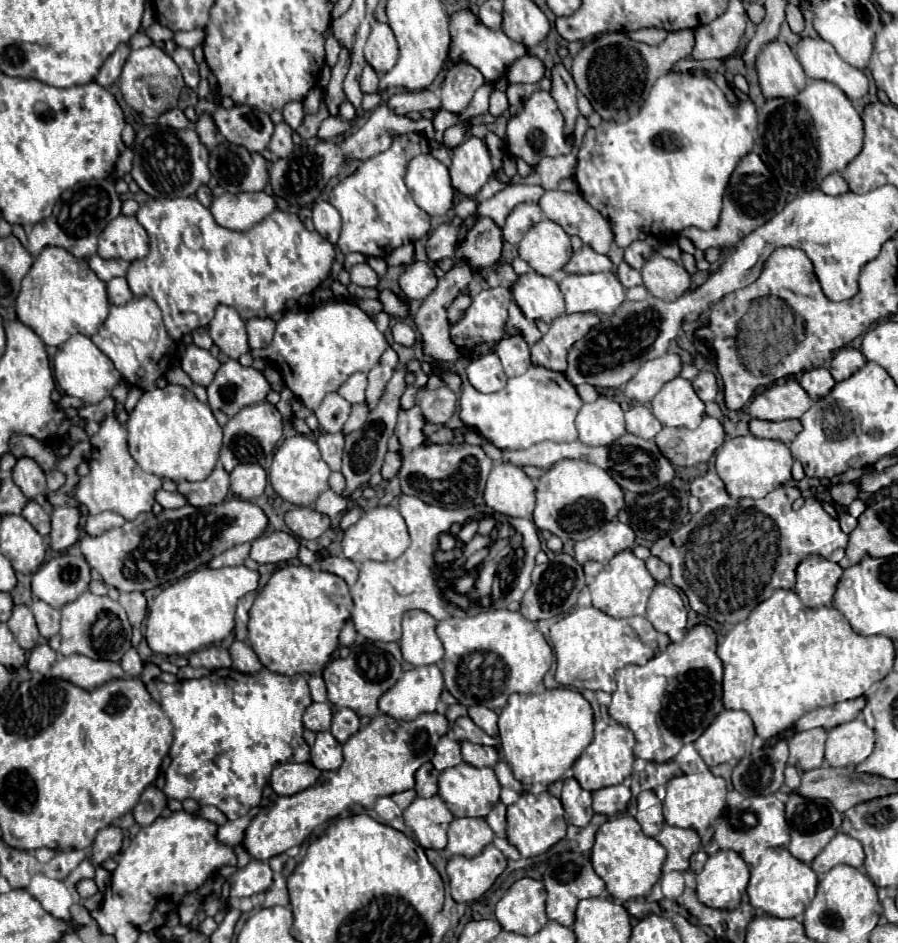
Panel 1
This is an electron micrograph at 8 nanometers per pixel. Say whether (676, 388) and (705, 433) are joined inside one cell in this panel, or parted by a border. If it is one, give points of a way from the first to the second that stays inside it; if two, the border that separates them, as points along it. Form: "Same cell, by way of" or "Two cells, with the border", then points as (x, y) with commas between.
Two cells, with the border (664, 426), (686, 427), (687, 429), (695, 430), (701, 424), (703, 417), (707, 415)

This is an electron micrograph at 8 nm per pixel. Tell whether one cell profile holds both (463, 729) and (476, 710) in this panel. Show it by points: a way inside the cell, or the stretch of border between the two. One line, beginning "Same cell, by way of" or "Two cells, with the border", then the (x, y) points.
Two cells, with the border (468, 716), (473, 720), (473, 723), (475, 723), (477, 727), (480, 727), (485, 733), (488, 733), (489, 735), (491, 735), (491, 737), (498, 738)

